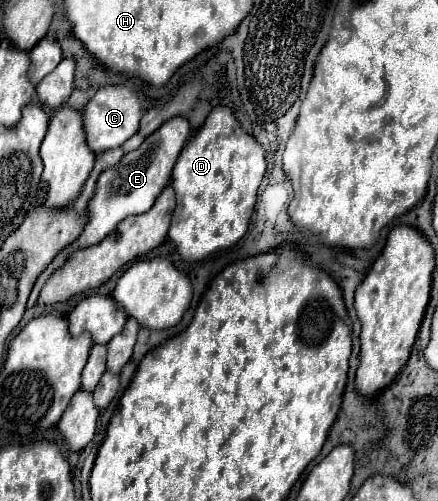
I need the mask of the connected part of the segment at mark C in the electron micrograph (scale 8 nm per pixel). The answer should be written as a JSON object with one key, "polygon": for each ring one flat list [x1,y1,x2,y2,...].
{"polygon":[[107,85,107,87,97,89,95,95,83,107,83,129,85,129,89,149,99,155,109,149,121,147,129,137,137,133,141,115,143,115,141,105,131,89,123,85]]}

